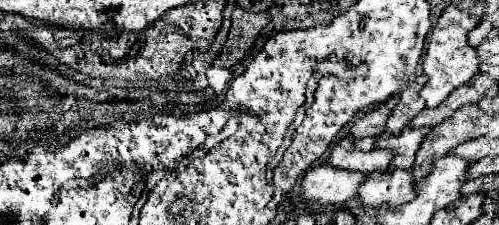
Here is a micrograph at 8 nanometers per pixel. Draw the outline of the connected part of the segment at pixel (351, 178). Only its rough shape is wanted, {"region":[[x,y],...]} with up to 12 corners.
{"region":[[332,165],[310,169],[304,197],[323,205],[358,195],[368,173]]}

